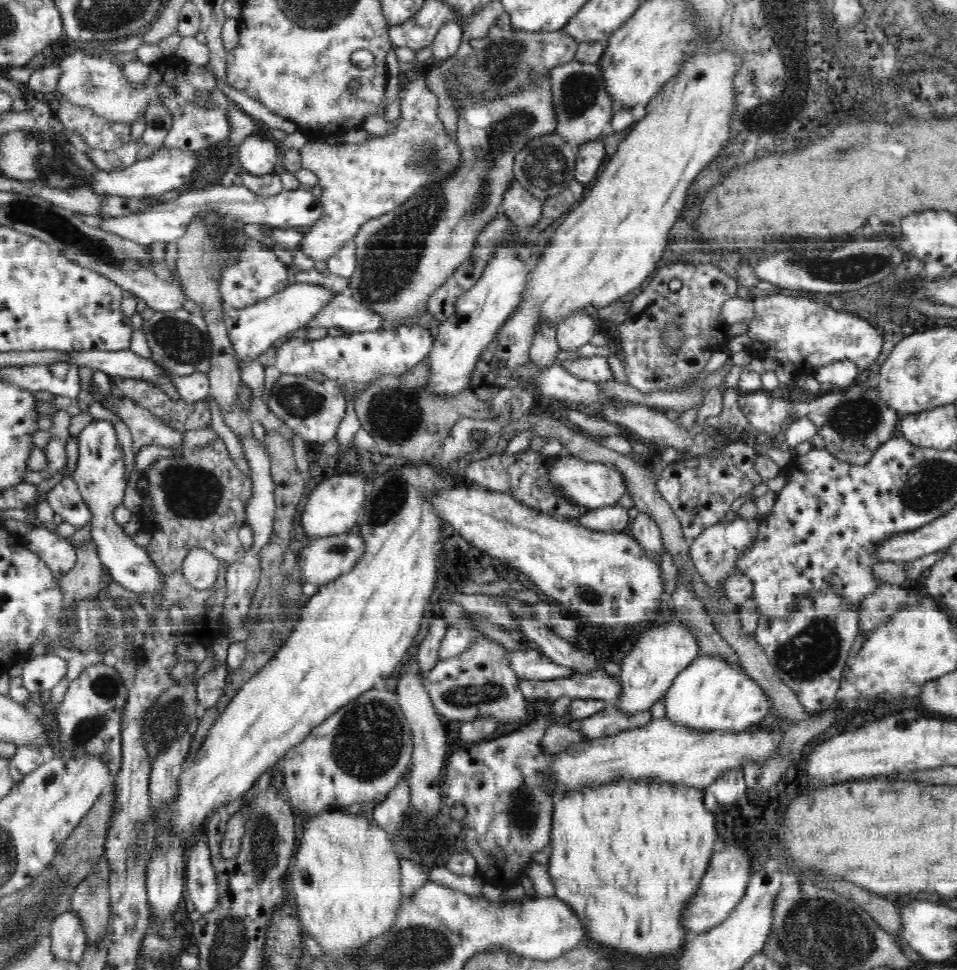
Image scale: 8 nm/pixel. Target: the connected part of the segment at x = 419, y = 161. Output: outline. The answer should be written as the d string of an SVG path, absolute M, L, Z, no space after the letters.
M420 71L410 77L398 93L400 118L388 134L370 135L368 142L358 146L308 142L300 148L301 165L318 176L322 190L322 218L311 225L299 245L314 262L328 260L365 222L398 208L432 181L442 181L459 163L457 138L450 138L438 117L438 98L428 88L426 74Z

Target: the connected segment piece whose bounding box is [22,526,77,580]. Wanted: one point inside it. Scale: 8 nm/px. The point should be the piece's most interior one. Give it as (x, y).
(59, 554)

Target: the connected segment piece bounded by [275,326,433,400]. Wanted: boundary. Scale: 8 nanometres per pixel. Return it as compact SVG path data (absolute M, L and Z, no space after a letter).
M400 326L394 330L374 332L344 332L341 336L326 335L320 340L306 338L285 340L277 349L275 366L281 374L304 375L306 372L324 372L326 378L337 382L345 398L350 400L358 390L382 375L400 378L428 357L433 347L430 330L419 326Z

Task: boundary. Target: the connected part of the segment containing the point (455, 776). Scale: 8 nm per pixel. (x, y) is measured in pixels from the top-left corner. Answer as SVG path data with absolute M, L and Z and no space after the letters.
M572 699L567 713L563 716L563 722L558 715L548 716L535 713L533 720L526 727L518 727L516 731L510 732L510 738L494 738L480 741L478 744L467 745L449 753L446 763L446 775L441 780L441 802L446 808L462 804L466 808L466 816L461 820L461 837L465 844L465 850L470 853L477 862L478 868L475 876L485 884L492 884L503 891L519 884L522 870L528 862L533 861L532 854L546 851L550 844L550 834L553 822L553 810L556 804L549 796L549 790L543 786L541 778L543 770L554 753L547 753L541 750L542 738L548 726L552 724L564 725L572 720L588 718L604 711L609 706L608 701L598 699Z

